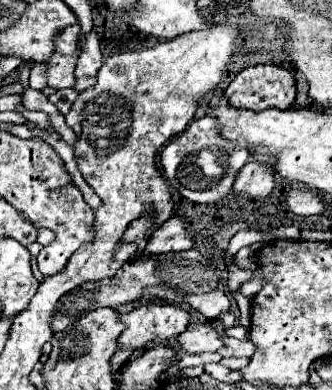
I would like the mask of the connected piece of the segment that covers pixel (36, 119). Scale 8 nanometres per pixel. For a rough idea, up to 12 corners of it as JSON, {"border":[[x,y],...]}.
{"border":[[22,106],[26,120],[32,120],[40,130],[52,130],[48,114],[30,112]]}

